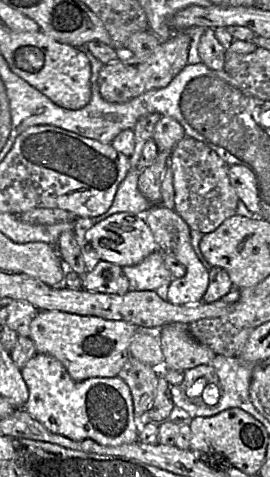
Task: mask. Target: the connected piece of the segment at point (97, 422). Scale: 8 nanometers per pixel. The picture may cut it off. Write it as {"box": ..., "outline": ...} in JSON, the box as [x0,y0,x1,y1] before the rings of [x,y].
{"box":[20,353,141,446],"outline":[[[43,353],[32,357],[20,372],[29,391],[22,409],[49,431],[75,441],[90,439],[104,446],[138,440],[141,422],[134,415],[130,390],[118,376],[75,382],[60,361]]]}

